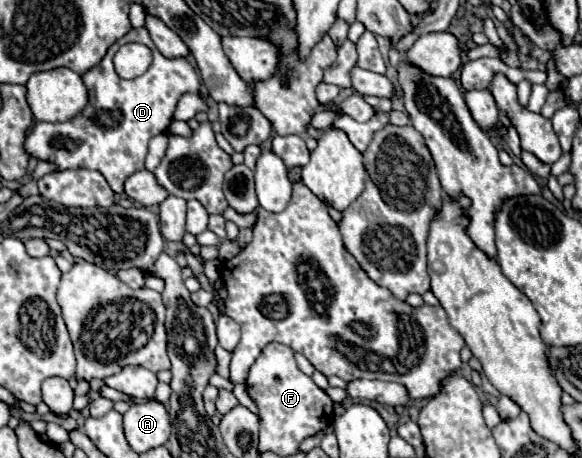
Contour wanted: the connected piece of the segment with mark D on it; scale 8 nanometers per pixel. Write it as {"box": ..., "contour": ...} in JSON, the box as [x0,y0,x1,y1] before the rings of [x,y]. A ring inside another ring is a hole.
{"box":[24,27,200,195],"contour":[[[140,27],[140,29],[130,29],[122,39],[118,39],[108,49],[108,53],[100,61],[100,65],[86,71],[82,75],[82,79],[84,79],[84,85],[88,87],[88,105],[70,121],[64,121],[64,123],[34,123],[30,133],[26,135],[24,149],[30,157],[34,157],[38,161],[54,163],[56,171],[66,171],[66,169],[94,169],[94,171],[100,171],[104,175],[104,179],[108,181],[108,185],[112,187],[112,191],[122,195],[126,179],[130,175],[134,175],[136,171],[144,169],[144,157],[146,157],[146,151],[148,151],[150,137],[154,137],[158,133],[166,133],[180,95],[198,93],[198,87],[200,87],[198,75],[186,59],[164,59],[160,55],[160,51],[156,51],[146,27]],[[130,41],[144,43],[146,47],[150,47],[152,55],[154,55],[154,61],[152,61],[150,69],[144,75],[128,81],[128,79],[118,77],[118,73],[114,71],[114,65],[112,65],[112,57],[118,51],[120,45],[130,43]]]}

